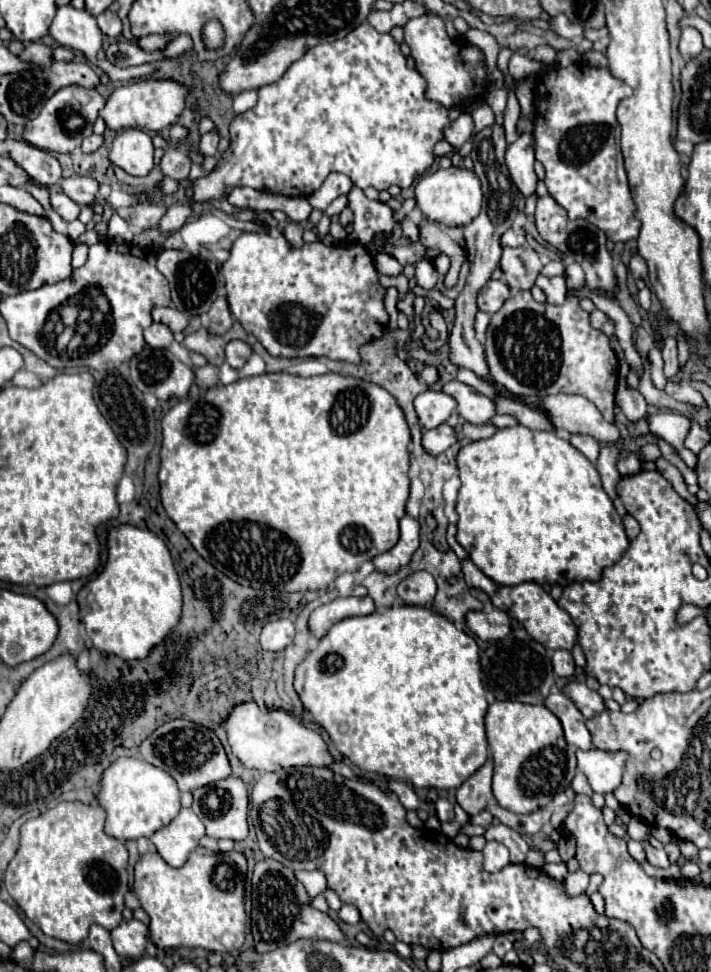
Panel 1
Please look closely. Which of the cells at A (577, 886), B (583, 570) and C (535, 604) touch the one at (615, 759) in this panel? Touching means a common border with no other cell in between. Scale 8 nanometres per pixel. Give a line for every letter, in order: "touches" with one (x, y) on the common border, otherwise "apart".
A: apart
B: apart
C: apart

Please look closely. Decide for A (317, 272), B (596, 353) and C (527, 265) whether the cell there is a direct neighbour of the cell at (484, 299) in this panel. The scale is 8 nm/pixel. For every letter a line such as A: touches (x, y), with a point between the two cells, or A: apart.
A: apart
B: touches (502, 304)
C: touches (507, 284)

